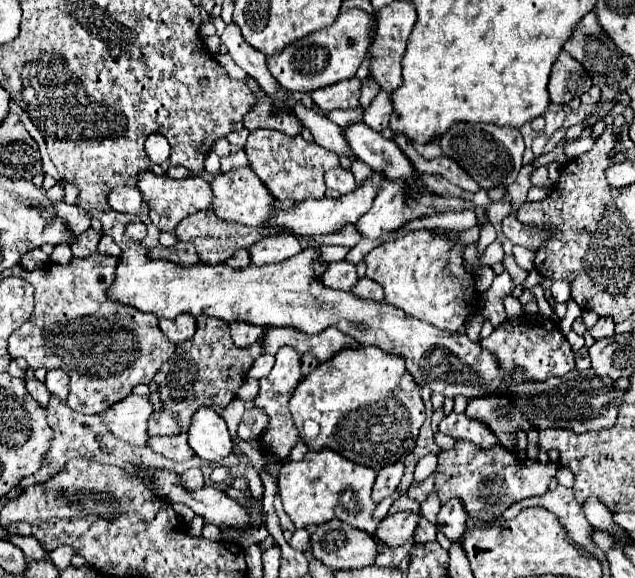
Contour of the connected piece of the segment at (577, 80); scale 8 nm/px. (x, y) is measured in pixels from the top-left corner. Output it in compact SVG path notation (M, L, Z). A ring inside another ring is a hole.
M561 52L549 78L549 96L553 104L567 104L591 88L591 78L583 66L567 52Z

